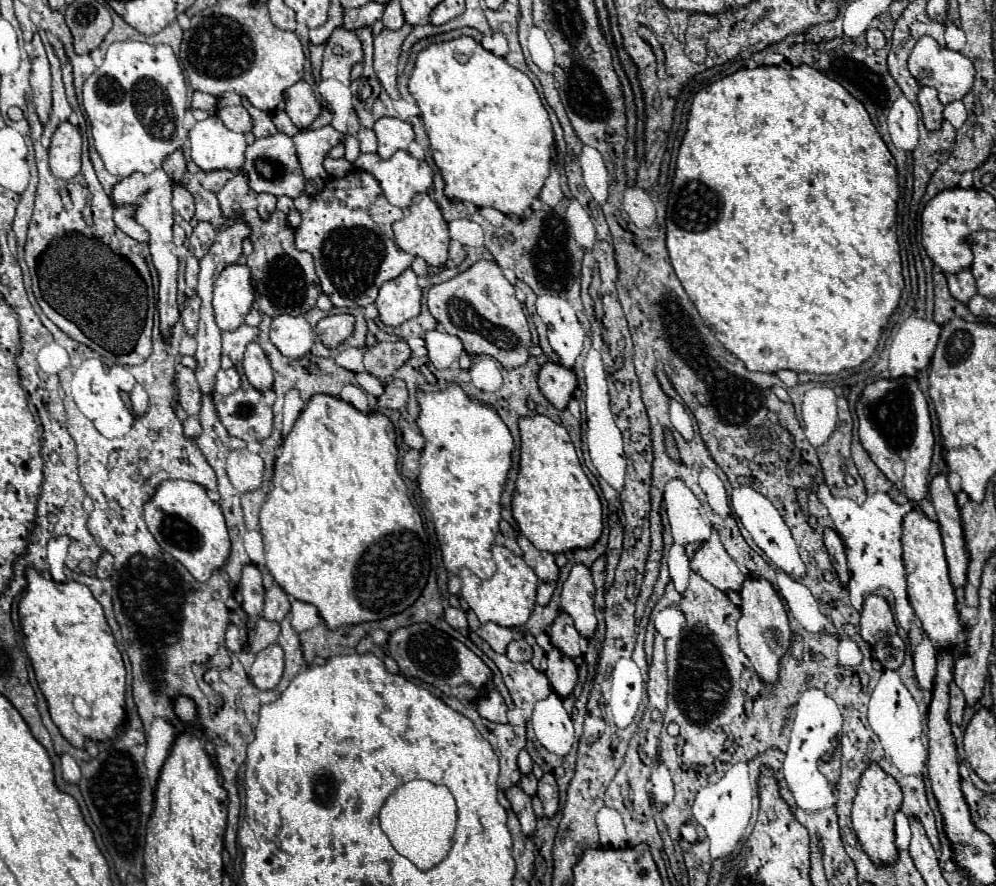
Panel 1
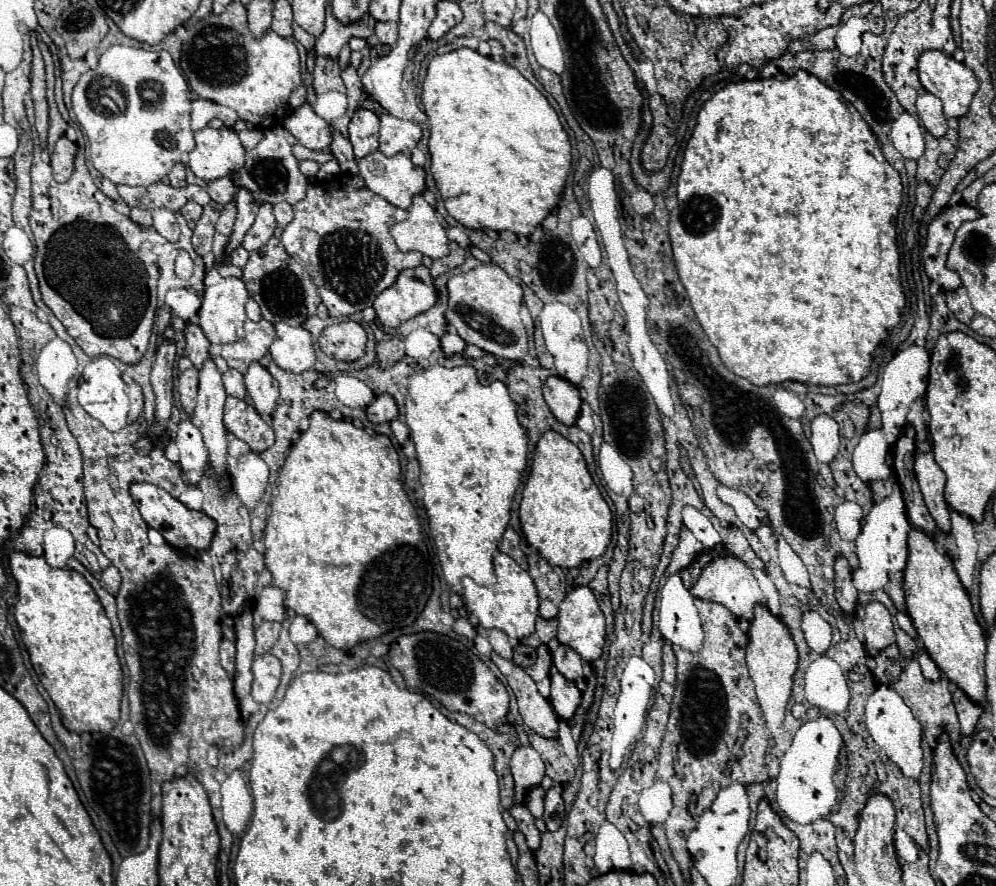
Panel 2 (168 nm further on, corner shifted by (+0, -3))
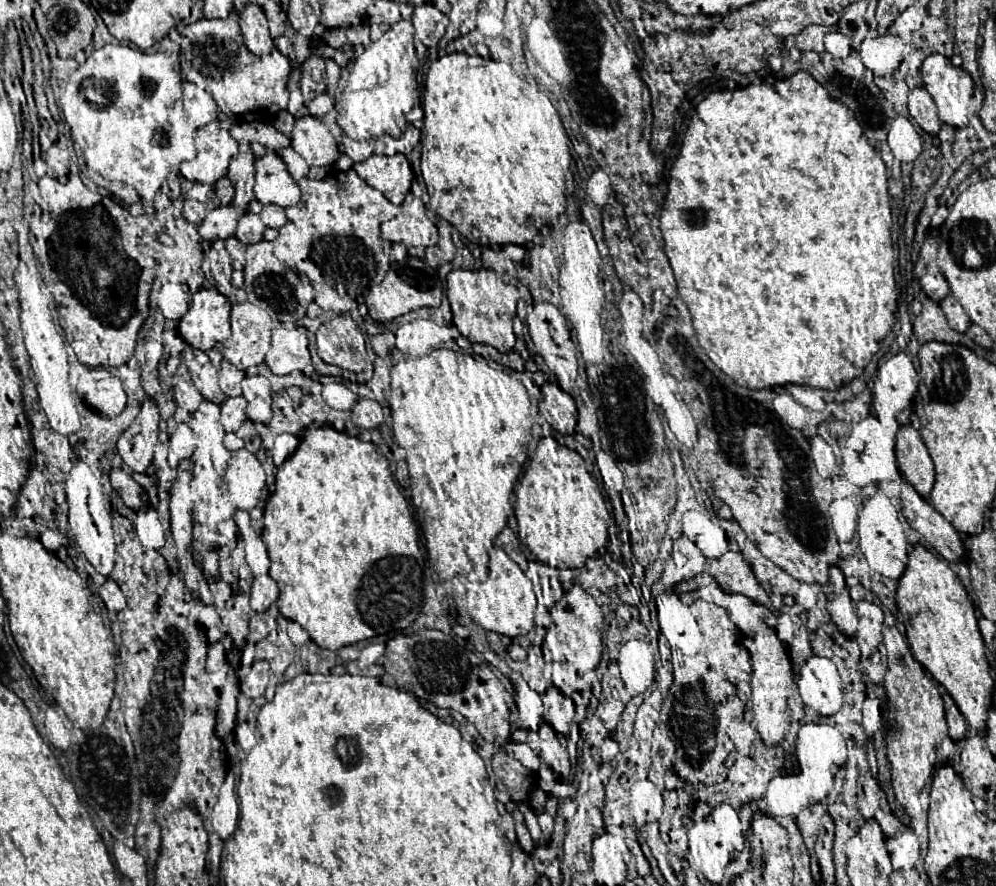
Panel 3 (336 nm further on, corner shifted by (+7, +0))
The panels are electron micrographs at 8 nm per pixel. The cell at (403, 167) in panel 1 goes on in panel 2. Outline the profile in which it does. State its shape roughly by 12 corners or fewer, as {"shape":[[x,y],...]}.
{"shape":[[408,154],[358,160],[366,186],[408,210],[426,190]]}

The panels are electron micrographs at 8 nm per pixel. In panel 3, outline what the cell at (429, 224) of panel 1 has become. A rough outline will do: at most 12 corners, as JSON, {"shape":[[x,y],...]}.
{"shape":[[407,193],[401,213],[379,225],[387,241],[431,247],[439,233],[419,197]]}

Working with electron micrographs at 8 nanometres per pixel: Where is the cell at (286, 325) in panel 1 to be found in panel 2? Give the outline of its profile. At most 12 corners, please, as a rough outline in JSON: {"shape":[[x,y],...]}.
{"shape":[[278,322],[270,354],[294,374],[314,368],[306,328]]}

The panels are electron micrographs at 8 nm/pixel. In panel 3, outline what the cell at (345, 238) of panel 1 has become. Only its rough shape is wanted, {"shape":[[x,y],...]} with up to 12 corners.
{"shape":[[355,169],[297,181],[273,255],[315,305],[363,303],[405,245],[399,213]]}

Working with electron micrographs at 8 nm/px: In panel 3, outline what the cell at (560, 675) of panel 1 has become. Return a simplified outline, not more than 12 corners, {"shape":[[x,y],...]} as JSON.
{"shape":[[555,689],[543,697],[543,721],[567,735],[575,723],[575,705]]}

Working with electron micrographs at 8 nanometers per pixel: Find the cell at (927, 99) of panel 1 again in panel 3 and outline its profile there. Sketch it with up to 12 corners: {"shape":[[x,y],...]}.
{"shape":[[923,87],[907,97],[911,119],[929,135],[939,131],[937,107]]}

